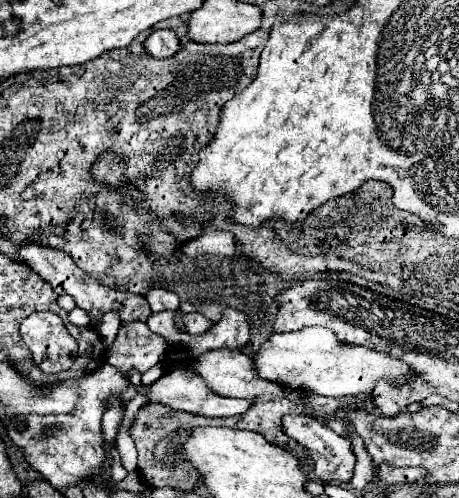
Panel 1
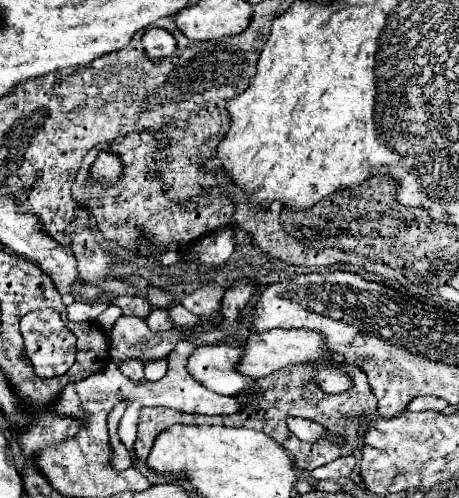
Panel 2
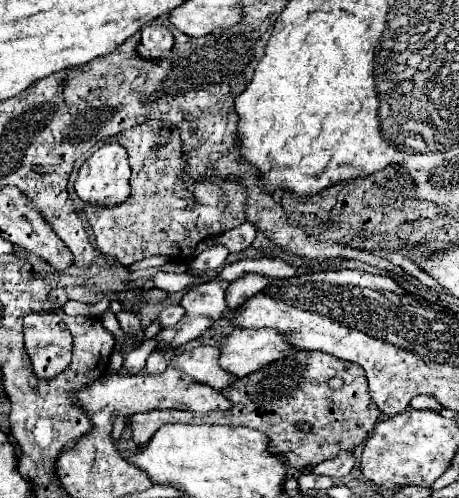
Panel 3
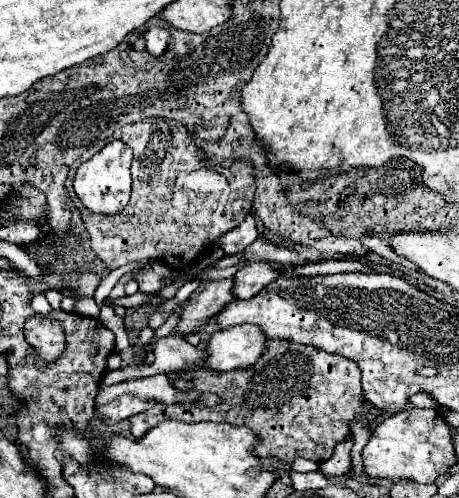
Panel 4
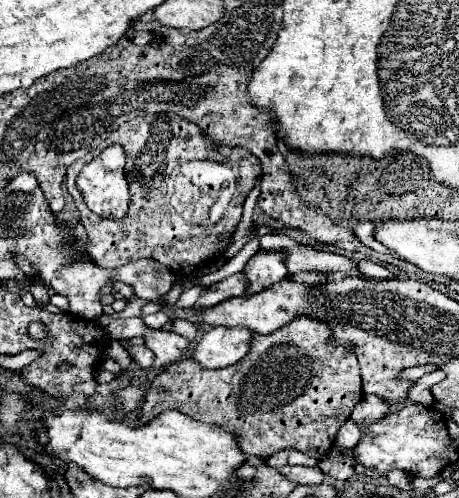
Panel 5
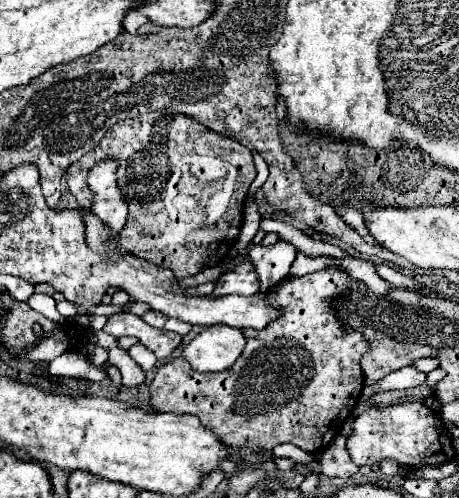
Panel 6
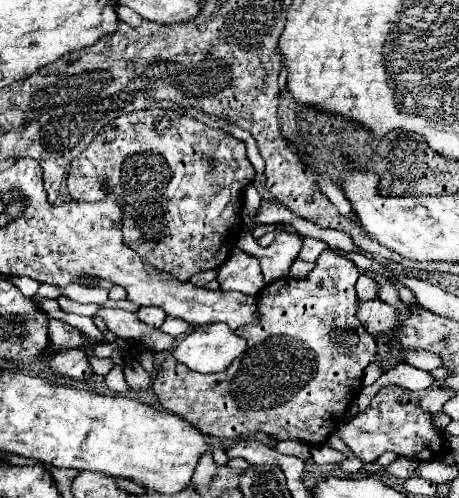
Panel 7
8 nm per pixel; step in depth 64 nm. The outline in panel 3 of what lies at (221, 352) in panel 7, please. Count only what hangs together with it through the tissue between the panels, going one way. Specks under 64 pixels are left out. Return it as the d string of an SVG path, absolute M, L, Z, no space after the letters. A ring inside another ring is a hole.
M234 328L232 334L224 336L220 342L218 342L218 348L220 348L220 366L236 376L246 376L246 374L252 374L256 372L258 368L282 358L286 352L290 352L294 346L288 344L276 330L272 328Z

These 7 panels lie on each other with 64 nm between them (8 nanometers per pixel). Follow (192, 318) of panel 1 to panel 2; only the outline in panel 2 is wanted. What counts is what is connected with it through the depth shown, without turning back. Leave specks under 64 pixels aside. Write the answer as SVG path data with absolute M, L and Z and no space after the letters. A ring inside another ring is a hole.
M174 304L168 308L168 314L170 314L170 320L174 326L196 326L200 320L198 316L194 316L192 312L188 312L184 306L180 304Z

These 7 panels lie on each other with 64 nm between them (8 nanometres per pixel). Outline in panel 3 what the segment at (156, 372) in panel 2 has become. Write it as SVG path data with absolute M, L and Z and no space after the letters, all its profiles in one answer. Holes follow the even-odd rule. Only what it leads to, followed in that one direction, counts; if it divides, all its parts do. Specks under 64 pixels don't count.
M154 351L146 361L146 368L150 374L160 374L164 370L164 358L157 351Z

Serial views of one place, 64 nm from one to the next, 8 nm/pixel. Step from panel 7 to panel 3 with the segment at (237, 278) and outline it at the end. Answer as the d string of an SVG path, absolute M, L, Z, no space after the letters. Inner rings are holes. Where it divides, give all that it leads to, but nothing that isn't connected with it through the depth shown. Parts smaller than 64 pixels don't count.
M210 280L190 288L190 292L186 292L182 298L182 302L186 302L186 314L174 328L164 328L156 336L158 344L182 346L192 338L200 338L200 334L228 310L224 304L226 288L226 280Z

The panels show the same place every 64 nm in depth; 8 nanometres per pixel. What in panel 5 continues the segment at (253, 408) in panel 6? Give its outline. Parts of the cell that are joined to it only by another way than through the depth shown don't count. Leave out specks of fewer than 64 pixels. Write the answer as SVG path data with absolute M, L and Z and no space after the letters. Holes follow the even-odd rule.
M298 272L298 274L290 274L288 278L300 280L302 284L324 284L324 280L328 280L328 276L322 272ZM296 316L296 320L292 320L288 328L280 328L280 332L272 332L268 336L254 332L252 348L248 350L248 356L240 360L240 364L222 370L208 370L199 368L192 358L184 358L163 369L146 394L140 422L148 422L164 410L180 410L198 422L212 422L226 432L236 434L236 438L244 440L244 452L250 456L270 456L280 448L296 448L300 452L312 450L312 458L322 460L328 456L338 428L350 418L360 398L362 378L352 348L332 344L332 332L328 332L328 324Z

